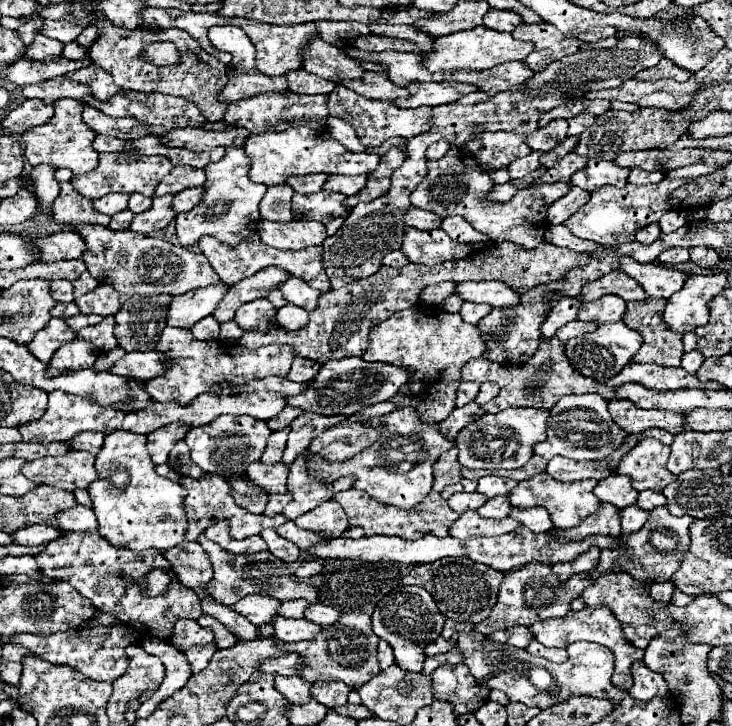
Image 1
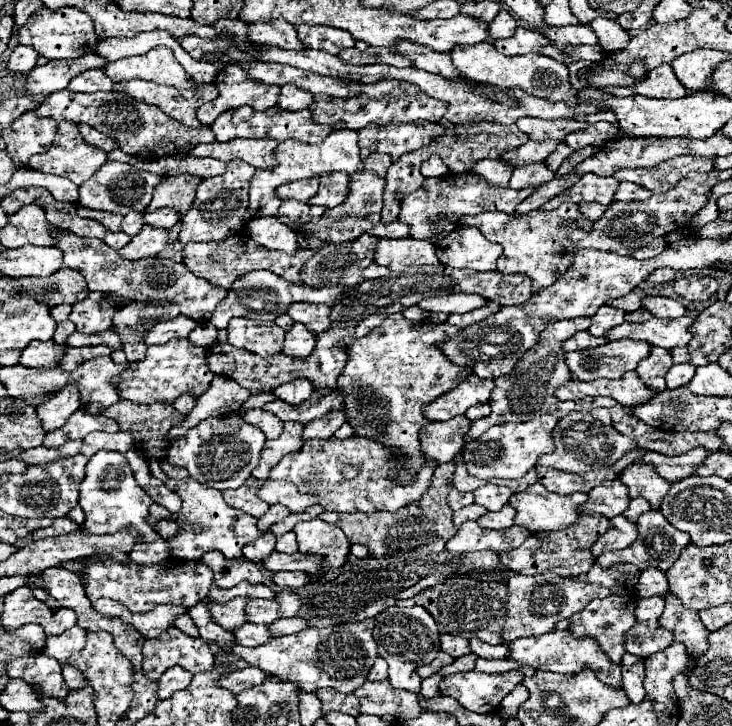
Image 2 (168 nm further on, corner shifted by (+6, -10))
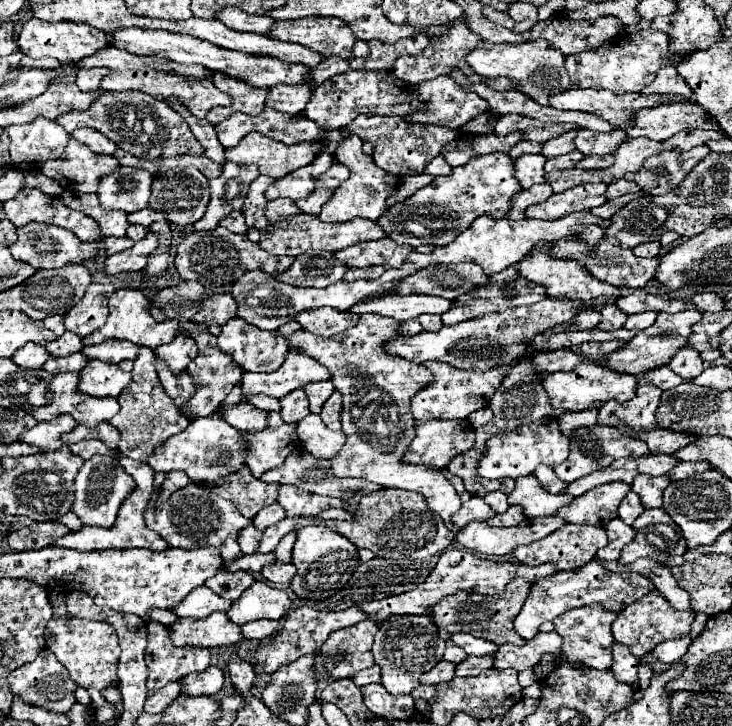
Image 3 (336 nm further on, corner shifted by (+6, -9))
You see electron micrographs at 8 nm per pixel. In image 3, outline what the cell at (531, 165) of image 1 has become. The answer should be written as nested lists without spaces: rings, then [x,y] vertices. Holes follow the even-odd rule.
[[[523,155],[515,161],[515,177],[523,189],[533,187],[535,183],[545,183],[545,155]]]

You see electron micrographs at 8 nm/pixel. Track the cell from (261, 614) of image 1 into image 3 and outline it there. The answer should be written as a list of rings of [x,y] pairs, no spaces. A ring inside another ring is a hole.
[[[197,587],[193,589],[193,593],[189,593],[189,597],[185,597],[185,601],[181,601],[181,605],[177,605],[173,609],[175,615],[179,617],[191,617],[191,619],[205,619],[215,611],[223,611],[227,613],[231,609],[233,601],[225,601],[223,597],[217,597],[209,587]]]

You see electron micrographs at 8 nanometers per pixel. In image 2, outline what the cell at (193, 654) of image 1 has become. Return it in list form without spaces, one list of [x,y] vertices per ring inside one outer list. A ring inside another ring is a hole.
[[[175,666],[173,670],[167,670],[167,672],[157,680],[157,684],[159,684],[159,688],[157,688],[157,698],[159,698],[159,700],[165,700],[165,698],[169,698],[173,692],[183,690],[185,686],[189,686],[191,678],[193,678],[193,676],[191,676],[187,670],[181,670],[179,666]]]

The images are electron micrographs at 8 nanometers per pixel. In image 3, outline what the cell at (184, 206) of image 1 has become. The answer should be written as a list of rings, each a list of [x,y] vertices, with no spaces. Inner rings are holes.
[[[141,209],[141,211],[135,211],[135,213],[131,213],[129,215],[129,223],[139,223],[139,225],[143,225],[143,227],[149,227],[151,223],[155,223],[155,221],[163,221],[165,219],[165,213],[157,213],[157,211],[153,211],[153,209]]]

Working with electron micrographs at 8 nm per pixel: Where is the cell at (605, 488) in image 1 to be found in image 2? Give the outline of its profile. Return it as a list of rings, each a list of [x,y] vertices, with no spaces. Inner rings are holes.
[[[611,480],[593,488],[589,492],[589,500],[579,506],[579,512],[613,518],[617,514],[623,514],[627,506],[629,506],[629,496],[627,496],[625,484],[621,480]]]

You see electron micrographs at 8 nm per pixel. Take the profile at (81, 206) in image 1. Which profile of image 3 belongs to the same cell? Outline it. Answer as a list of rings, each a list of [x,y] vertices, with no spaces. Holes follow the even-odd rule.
[[[23,187],[13,199],[3,203],[7,219],[21,227],[27,221],[45,221],[73,231],[81,241],[101,241],[97,223],[81,211],[69,209],[61,197],[47,195],[33,187]]]

